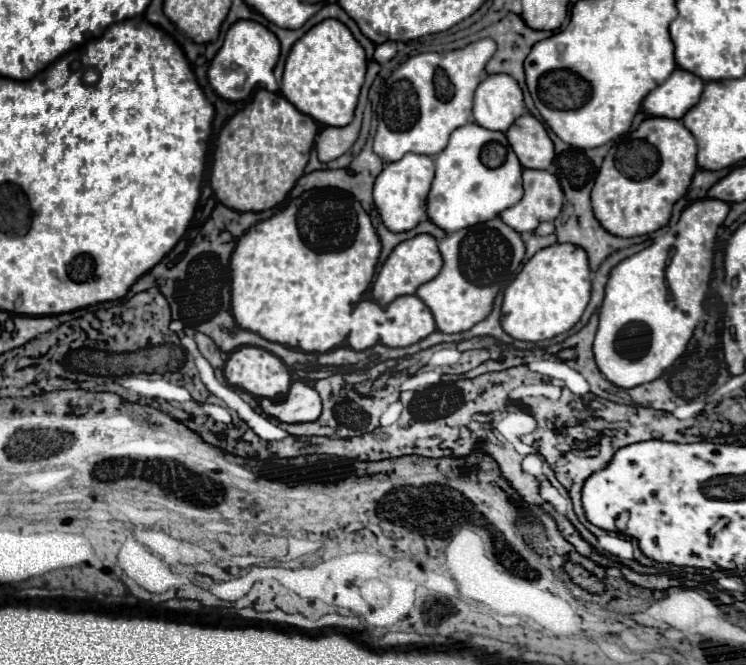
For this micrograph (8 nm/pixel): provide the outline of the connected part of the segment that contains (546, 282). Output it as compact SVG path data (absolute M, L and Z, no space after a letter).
M570 243L546 247L522 267L504 291L502 329L518 341L552 339L580 321L590 299L590 287L590 267L584 249Z

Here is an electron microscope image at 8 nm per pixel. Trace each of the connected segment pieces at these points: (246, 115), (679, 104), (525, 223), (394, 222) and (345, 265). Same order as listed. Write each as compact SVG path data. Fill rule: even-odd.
M260 89L220 131L210 177L218 201L242 213L266 211L282 203L296 181L304 175L316 133L318 125L312 117L300 113L280 93Z
M676 69L660 87L648 93L642 103L643 110L652 117L682 119L692 109L704 89L704 81L684 69Z
M524 169L524 197L514 205L502 211L502 221L512 227L518 233L532 233L542 221L554 221L558 213L562 211L564 193L560 191L560 183L556 183L556 177L548 171L532 171Z
M406 153L400 161L388 163L374 183L374 205L378 207L382 223L394 231L410 231L418 223L426 221L426 197L434 179L434 161L426 155Z
M314 189L314 191L306 191L302 193L298 199L294 199L286 209L282 209L280 213L272 215L270 219L264 219L260 223L256 223L254 227L250 227L236 243L236 249L232 253L230 259L230 267L232 267L232 315L236 319L236 323L242 329L248 329L252 333L258 333L260 337L286 345L286 347L294 347L300 349L304 353L326 353L334 347L338 347L344 339L348 343L348 328L352 329L352 313L354 313L354 303L360 301L362 293L368 289L372 277L374 277L374 269L378 263L378 255L380 255L380 239L372 227L372 221L368 217L368 213L362 209L362 205L348 195L346 191L340 189Z

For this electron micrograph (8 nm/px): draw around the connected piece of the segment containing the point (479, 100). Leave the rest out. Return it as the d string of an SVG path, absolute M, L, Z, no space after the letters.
M504 73L488 75L474 95L474 123L490 131L506 133L508 127L524 115L524 97L518 83Z

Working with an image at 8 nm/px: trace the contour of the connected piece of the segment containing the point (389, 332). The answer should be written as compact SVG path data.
M416 295L394 299L386 307L386 323L380 343L386 347L408 347L436 331L436 323L428 307Z

